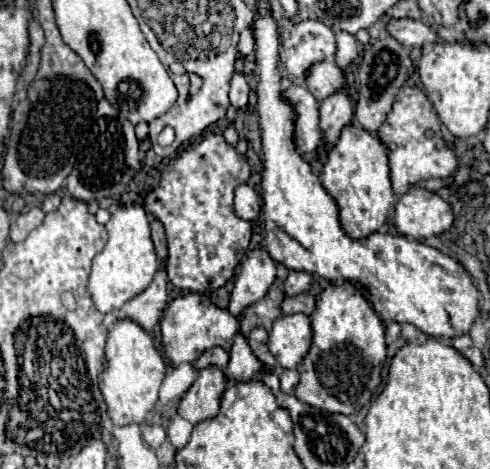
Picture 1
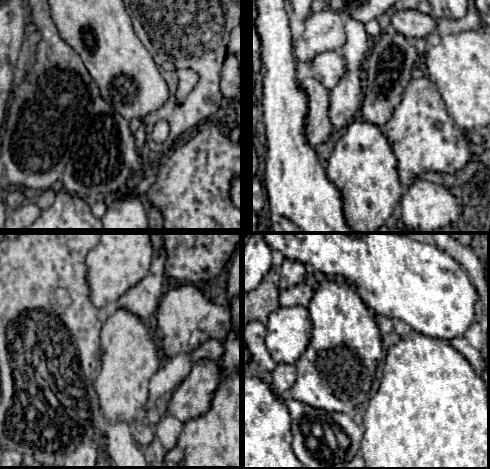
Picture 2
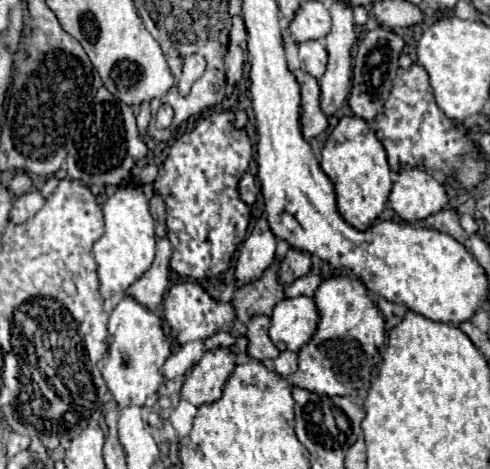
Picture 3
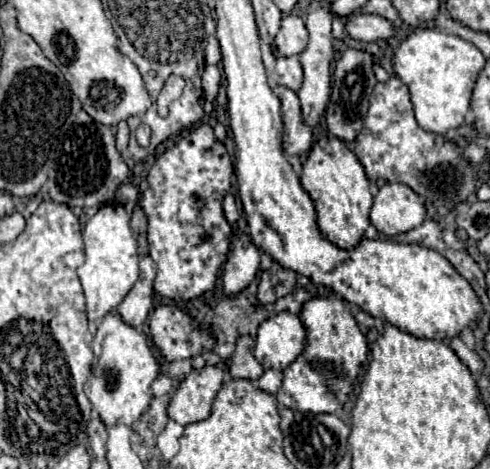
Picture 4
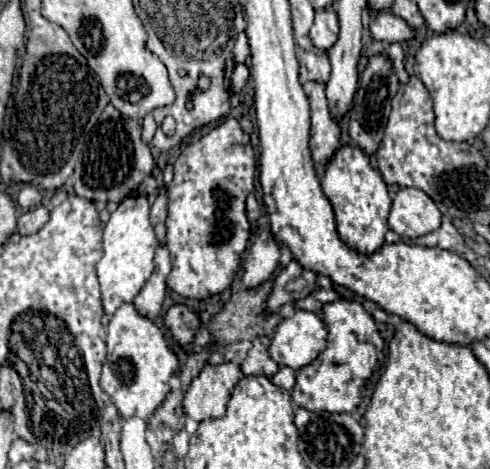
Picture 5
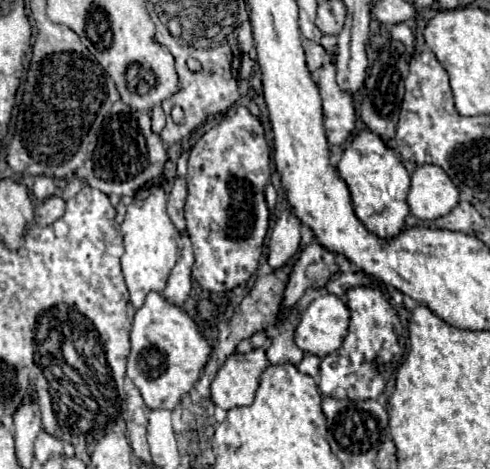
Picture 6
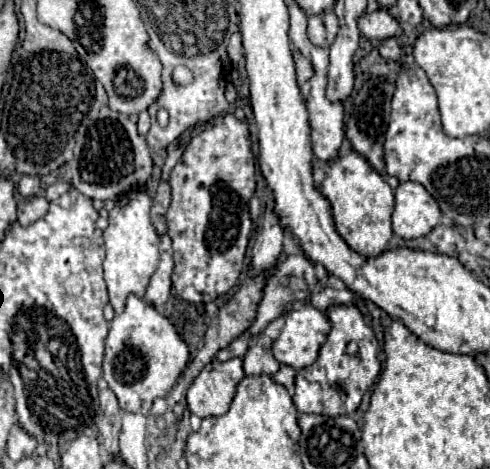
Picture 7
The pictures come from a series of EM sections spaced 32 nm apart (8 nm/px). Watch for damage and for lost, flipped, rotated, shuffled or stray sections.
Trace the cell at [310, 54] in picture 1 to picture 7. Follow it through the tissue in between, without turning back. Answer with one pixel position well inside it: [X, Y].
[322, 28]

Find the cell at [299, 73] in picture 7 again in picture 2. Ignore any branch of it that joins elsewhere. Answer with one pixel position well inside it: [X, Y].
[329, 67]

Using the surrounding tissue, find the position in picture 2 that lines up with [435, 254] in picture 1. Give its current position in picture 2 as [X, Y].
[430, 251]

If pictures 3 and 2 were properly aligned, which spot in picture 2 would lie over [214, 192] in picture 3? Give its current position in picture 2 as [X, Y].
[211, 198]

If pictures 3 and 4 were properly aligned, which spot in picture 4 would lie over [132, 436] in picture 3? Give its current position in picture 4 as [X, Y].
[118, 458]

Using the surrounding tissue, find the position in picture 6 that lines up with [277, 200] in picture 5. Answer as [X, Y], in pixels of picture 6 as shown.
[293, 185]

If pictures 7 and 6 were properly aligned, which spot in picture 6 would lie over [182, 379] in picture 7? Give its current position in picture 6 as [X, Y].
[207, 371]

